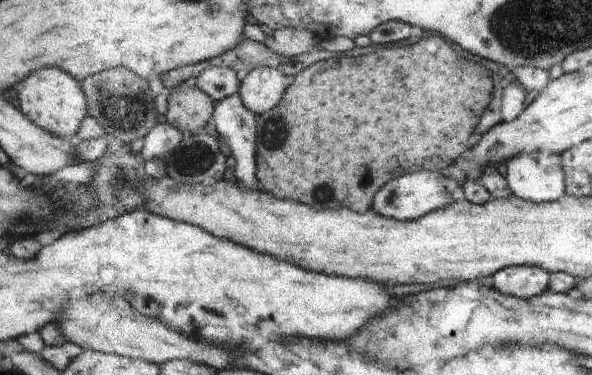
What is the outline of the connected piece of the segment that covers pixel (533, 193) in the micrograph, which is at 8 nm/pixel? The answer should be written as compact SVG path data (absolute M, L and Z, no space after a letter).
M542 151L517 155L502 168L512 194L519 198L546 203L559 200L567 192L561 155Z

